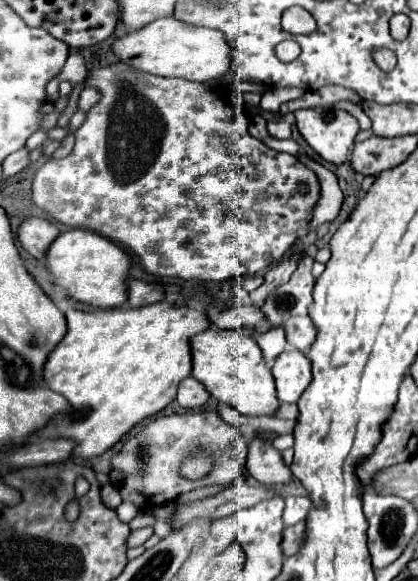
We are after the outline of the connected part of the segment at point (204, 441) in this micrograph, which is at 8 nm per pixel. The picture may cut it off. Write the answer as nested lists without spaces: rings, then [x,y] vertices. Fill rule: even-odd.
[[[216,411],[182,413],[156,417],[142,427],[140,433],[132,435],[112,457],[112,467],[124,473],[120,495],[126,503],[134,503],[140,509],[158,507],[174,501],[178,495],[204,485],[230,485],[244,473],[246,463],[246,441],[232,425],[228,425]],[[202,447],[214,457],[214,471],[198,481],[182,481],[178,477],[178,465],[184,455]]]

